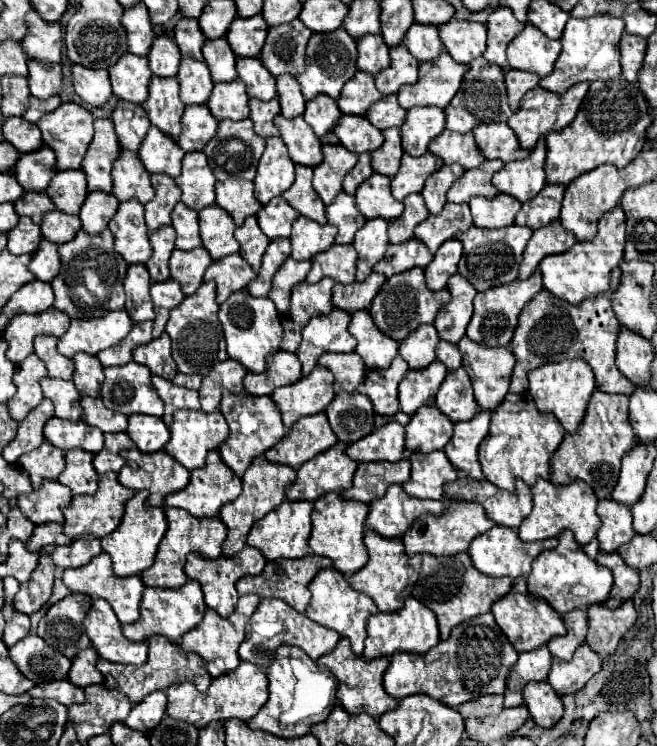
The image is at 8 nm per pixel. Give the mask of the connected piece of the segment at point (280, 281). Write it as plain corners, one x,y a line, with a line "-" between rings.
288,258
280,270
276,272
274,280
272,280
272,292
270,292
270,300
276,304
278,312
284,314
290,306
290,292
296,284
306,280
306,274
310,272
310,262
296,262
292,258

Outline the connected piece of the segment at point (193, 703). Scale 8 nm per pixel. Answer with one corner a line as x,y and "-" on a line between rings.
240,662
240,668
236,668
236,672
230,672
228,676
220,676
220,680
212,680
208,692
204,694
196,692
192,684
184,682
168,688
166,696
168,696
166,714
170,718
184,720
188,724
194,724
198,730
202,730
210,722
218,722
218,720
226,722
230,718
238,718
242,722
248,722
250,718
254,718
268,700
268,680
262,668

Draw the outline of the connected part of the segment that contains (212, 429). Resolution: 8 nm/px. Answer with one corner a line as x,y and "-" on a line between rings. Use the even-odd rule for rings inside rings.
180,410
174,416
170,434
172,436
170,436
168,444
164,446
164,452
170,454
176,462
180,462
186,470
196,470
196,468
204,468
206,454
210,450
216,450
218,446
222,446
228,440
230,430
228,430
228,424
226,424
224,416
220,414
220,410
216,410
212,414
206,414
202,410
196,410
196,412
184,412
184,410

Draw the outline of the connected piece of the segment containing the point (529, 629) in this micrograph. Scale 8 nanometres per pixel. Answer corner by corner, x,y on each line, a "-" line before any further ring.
516,580
512,584
512,590
508,592
508,596
504,596
502,600
498,600
492,606
496,624
506,634
508,642
514,646
516,652
536,650
536,648
548,644
548,640
552,640
554,636
564,636
564,632
566,632
562,618
556,616
556,612
552,612
552,608
548,608
548,604
544,604
544,600
532,600
528,596
526,588
528,588
526,580

